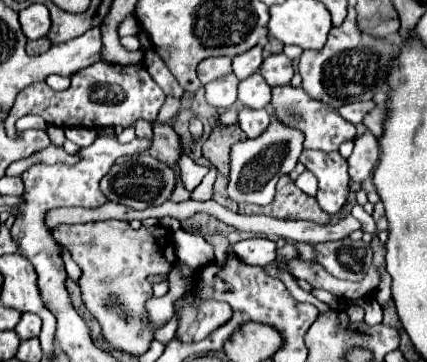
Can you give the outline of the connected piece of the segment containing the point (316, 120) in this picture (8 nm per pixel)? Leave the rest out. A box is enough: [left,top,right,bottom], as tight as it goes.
[271,85,355,153]

